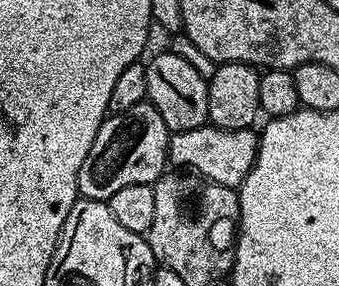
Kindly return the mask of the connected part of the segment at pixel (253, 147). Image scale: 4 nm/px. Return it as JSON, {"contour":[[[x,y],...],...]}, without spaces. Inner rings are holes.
{"contour":[[[204,125],[188,131],[176,131],[170,136],[167,157],[175,169],[190,169],[196,175],[217,185],[238,188],[249,177],[259,152],[259,136],[246,126],[226,131],[220,127]],[[175,166],[175,167],[174,167]]]}

